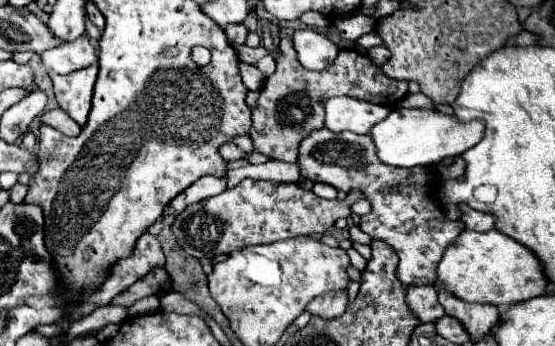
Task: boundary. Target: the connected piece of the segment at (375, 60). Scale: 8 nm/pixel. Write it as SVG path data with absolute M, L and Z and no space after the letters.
M379 45L379 47L369 49L369 51L367 51L367 55L369 55L369 59L371 59L371 63L373 63L375 67L381 67L381 65L389 59L389 51L387 51L387 47L383 49L381 45Z

